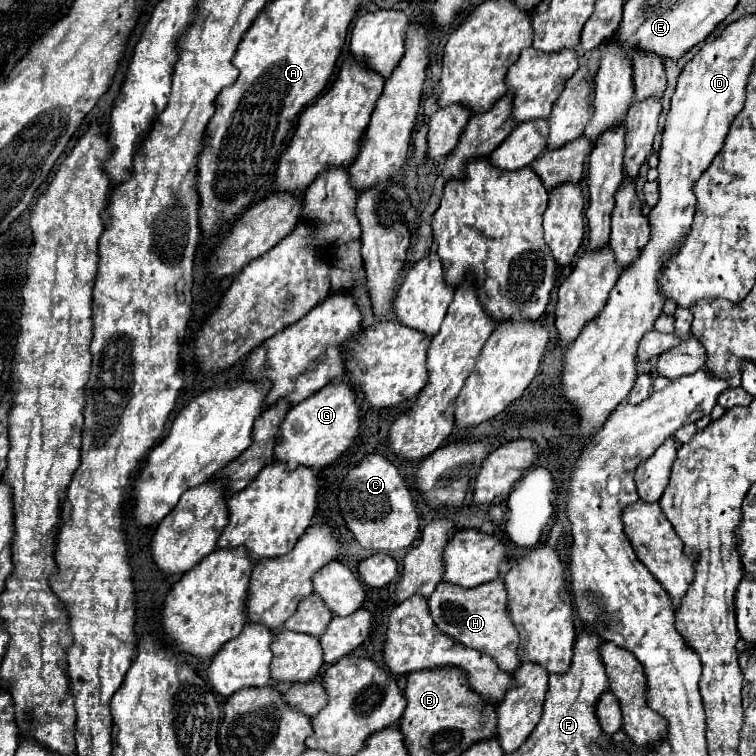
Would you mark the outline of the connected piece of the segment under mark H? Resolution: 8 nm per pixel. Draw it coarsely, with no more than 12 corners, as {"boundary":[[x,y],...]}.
{"boundary":[[504,580],[440,582],[430,612],[450,638],[514,672]]}

